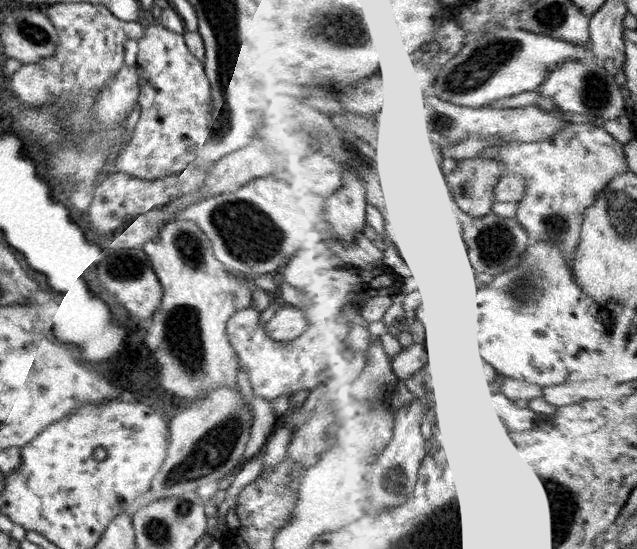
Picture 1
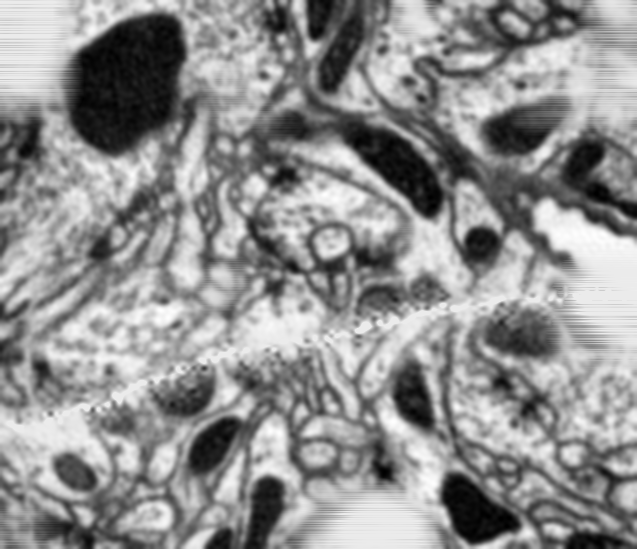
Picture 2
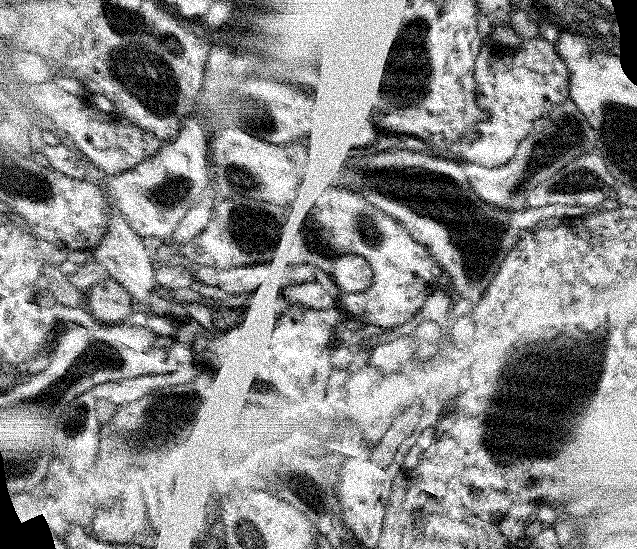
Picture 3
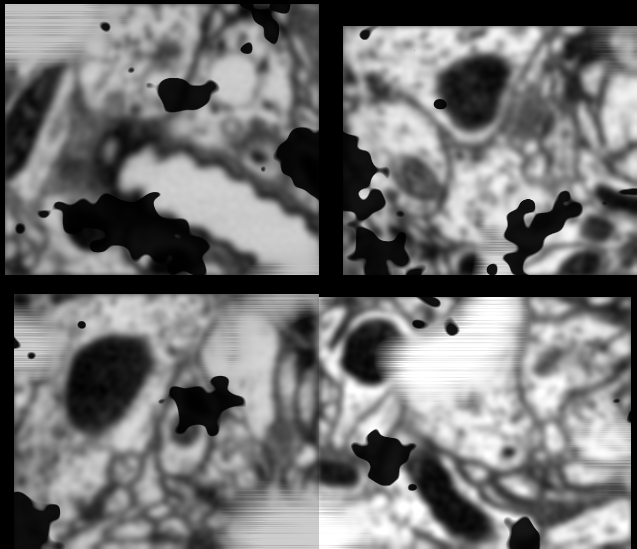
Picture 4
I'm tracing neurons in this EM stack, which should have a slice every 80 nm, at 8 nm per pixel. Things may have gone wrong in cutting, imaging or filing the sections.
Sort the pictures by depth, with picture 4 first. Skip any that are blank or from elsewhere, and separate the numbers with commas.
4, 1, 2, 3

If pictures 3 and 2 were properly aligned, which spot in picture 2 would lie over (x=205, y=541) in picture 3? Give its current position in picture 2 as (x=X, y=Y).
(x=92, y=524)

